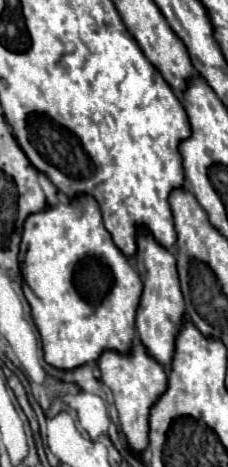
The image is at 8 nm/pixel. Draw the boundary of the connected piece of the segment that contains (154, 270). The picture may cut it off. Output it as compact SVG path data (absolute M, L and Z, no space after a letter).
M141 232L137 238L137 256L135 262L145 274L143 282L143 294L137 310L137 336L149 356L153 356L161 366L169 368L169 360L173 360L173 336L177 336L177 324L181 324L181 316L185 316L185 302L181 294L181 286L177 280L177 264L175 254L171 250L165 250L159 246L153 236L147 232Z

